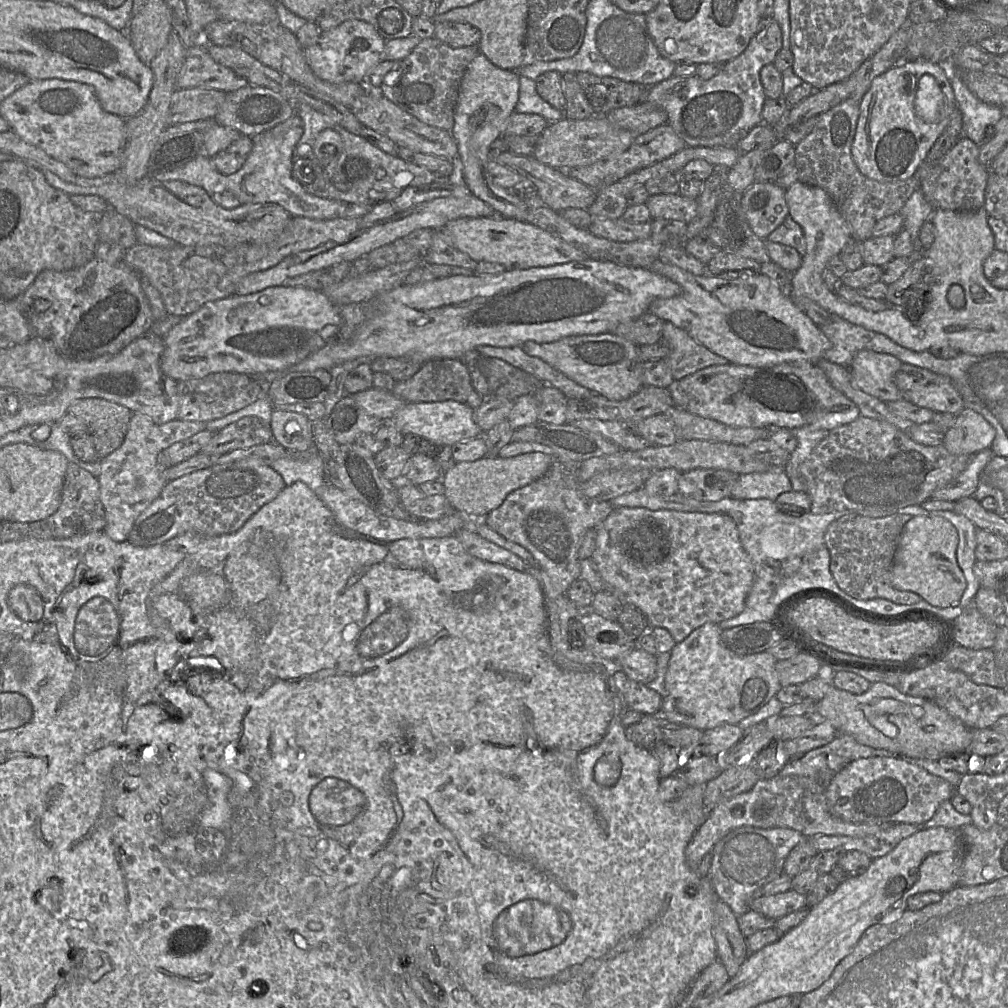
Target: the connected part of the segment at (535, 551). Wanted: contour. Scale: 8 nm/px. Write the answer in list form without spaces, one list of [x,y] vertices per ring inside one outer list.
[[[555,459],[543,476],[509,493],[503,503],[485,517],[485,524],[491,529],[531,553],[536,565],[543,571],[542,591],[548,598],[566,595],[569,586],[580,577],[579,549],[584,535],[588,530],[595,529],[614,509],[610,501],[592,500],[581,492],[577,480],[578,464]]]

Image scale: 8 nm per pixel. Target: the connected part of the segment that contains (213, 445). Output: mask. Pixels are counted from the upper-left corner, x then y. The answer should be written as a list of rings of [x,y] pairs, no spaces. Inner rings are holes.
[[[255,416],[243,417],[214,433],[199,453],[223,455],[231,451],[269,443],[273,440],[270,426]]]

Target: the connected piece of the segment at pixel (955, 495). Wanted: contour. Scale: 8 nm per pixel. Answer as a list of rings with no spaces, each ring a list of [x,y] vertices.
[[[990,448],[973,455],[968,466],[954,480],[936,490],[931,498],[956,502],[970,497],[976,491],[980,475],[993,456]]]

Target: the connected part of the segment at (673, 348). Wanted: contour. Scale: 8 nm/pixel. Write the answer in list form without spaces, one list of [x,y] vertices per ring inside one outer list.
[[[664,321],[662,341],[669,347],[665,360],[674,380],[680,380],[712,365],[726,365],[729,361],[694,340],[686,331]]]

